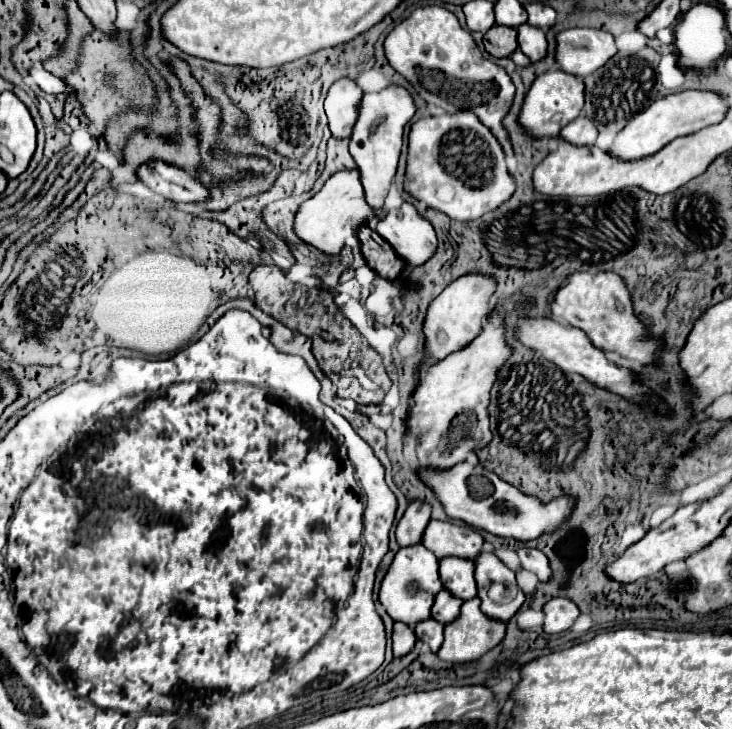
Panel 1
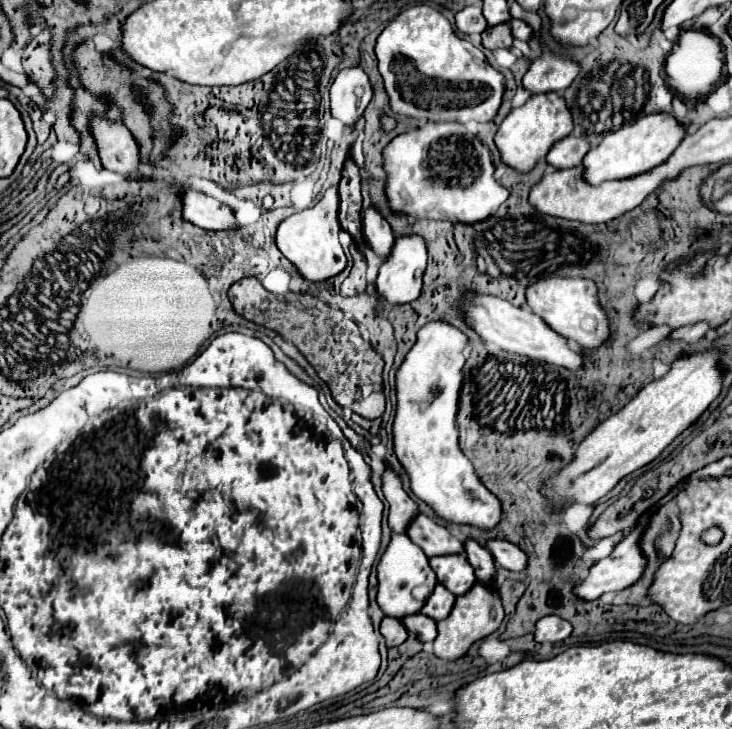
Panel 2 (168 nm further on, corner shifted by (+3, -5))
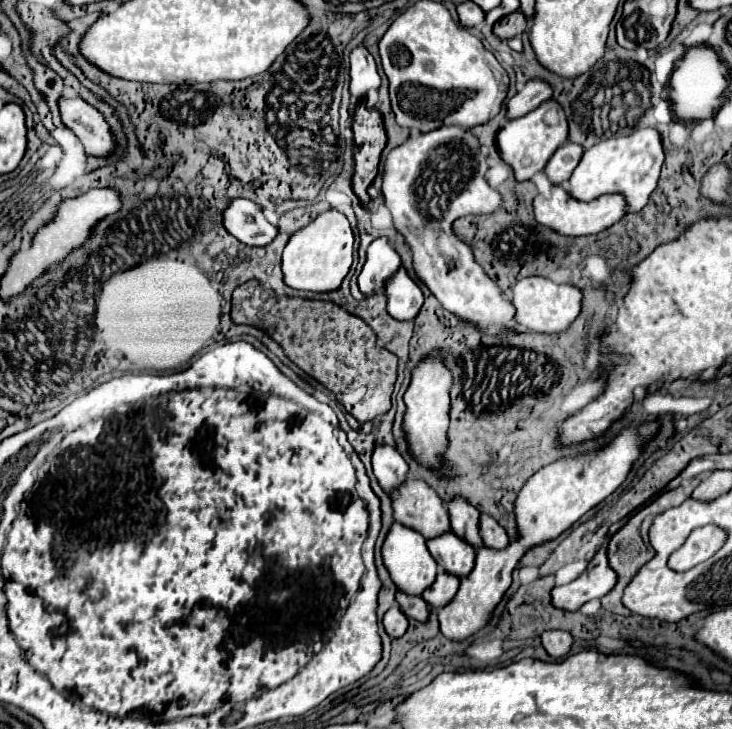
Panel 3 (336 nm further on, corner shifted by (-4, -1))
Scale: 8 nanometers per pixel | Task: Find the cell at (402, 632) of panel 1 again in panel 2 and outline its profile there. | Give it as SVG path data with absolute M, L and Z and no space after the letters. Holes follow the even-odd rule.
M384 617L382 623L380 623L380 633L382 637L386 639L386 645L388 647L398 647L406 641L408 633L406 633L406 627L402 625L400 619L396 617Z

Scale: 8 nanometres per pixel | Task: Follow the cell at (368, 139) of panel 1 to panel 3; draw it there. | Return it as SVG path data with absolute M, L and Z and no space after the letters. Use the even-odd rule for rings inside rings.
M377 237L367 249L367 261L359 273L359 289L369 295L373 289L383 289L383 283L401 265L401 257L387 237Z

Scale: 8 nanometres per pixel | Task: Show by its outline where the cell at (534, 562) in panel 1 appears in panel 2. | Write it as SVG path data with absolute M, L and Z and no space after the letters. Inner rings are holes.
M490 539L486 541L486 547L490 549L494 563L498 563L500 567L514 573L526 571L526 555L514 543L508 543L504 539Z

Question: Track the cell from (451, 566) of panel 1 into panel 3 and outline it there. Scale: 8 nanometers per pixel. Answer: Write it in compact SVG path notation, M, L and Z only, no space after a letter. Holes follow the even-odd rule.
M447 533L441 537L435 537L427 541L429 553L439 565L439 571L455 575L455 577L467 577L475 565L475 549L455 537L455 533Z

